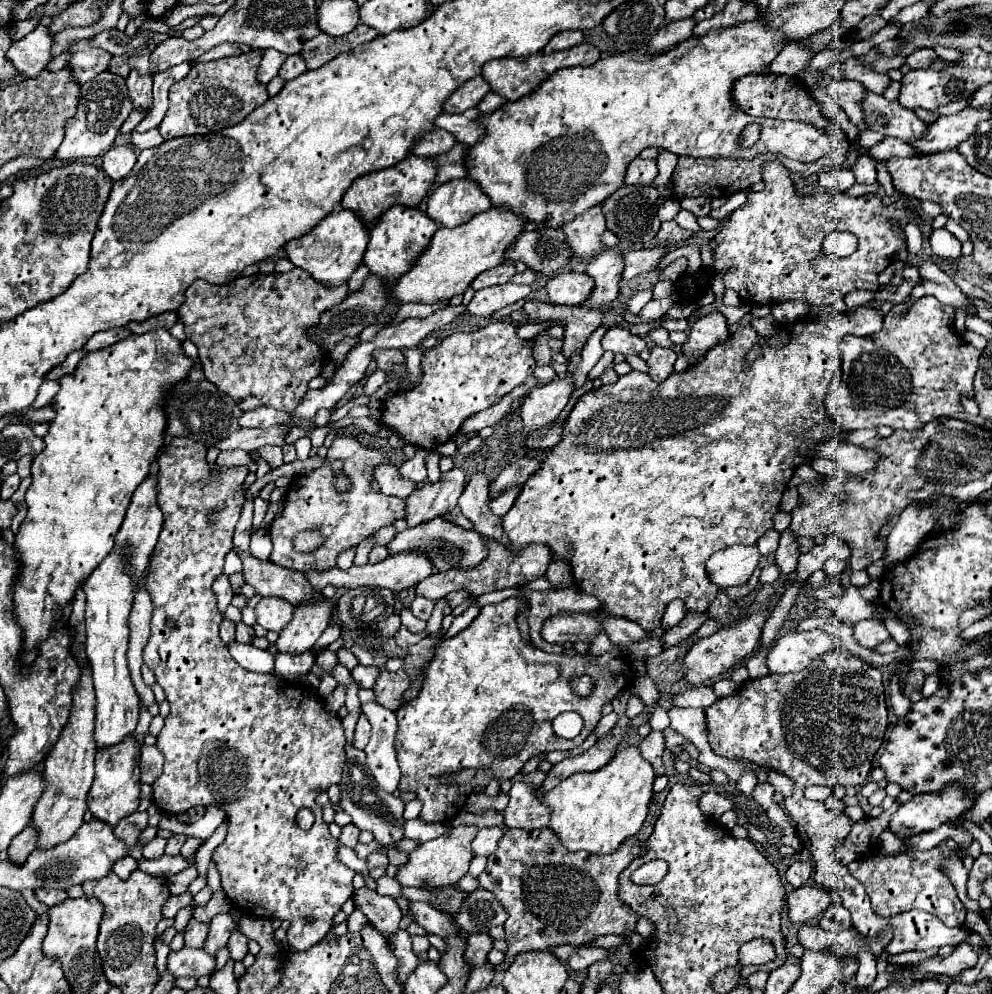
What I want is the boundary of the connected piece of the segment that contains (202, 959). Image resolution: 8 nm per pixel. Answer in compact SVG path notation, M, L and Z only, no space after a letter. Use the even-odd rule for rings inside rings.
M182 948L178 952L170 952L168 956L168 972L176 978L180 976L210 976L216 970L216 958L204 950Z

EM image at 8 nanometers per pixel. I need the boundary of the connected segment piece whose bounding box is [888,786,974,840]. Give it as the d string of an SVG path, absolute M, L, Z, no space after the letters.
M946 786L946 790L940 790L940 794L912 796L912 800L902 804L892 814L888 828L898 838L906 840L914 834L934 830L940 824L958 818L972 804L974 798L960 792L960 786Z

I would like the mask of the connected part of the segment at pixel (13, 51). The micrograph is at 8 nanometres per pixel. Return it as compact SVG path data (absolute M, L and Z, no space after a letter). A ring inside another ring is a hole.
M38 26L34 32L14 42L8 48L6 56L14 64L16 74L22 74L26 78L36 78L52 60L50 44L52 44L52 34L48 32L46 26Z

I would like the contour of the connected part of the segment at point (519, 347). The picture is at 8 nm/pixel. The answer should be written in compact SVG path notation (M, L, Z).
M508 320L492 322L476 332L450 334L438 346L426 350L422 356L422 368L424 368L422 382L408 392L392 394L382 404L382 424L386 424L388 428L394 428L404 442L414 444L418 448L426 448L426 450L430 448L436 450L440 444L456 436L462 422L468 416L490 408L512 388L524 384L524 380L534 372L534 342L518 338L516 328L518 326Z

